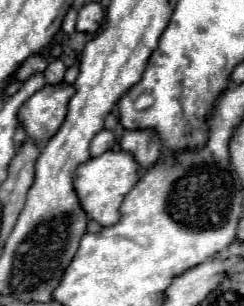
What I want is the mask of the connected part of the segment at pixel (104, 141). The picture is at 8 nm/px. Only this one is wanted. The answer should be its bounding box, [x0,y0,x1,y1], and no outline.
[89,130,115,156]

